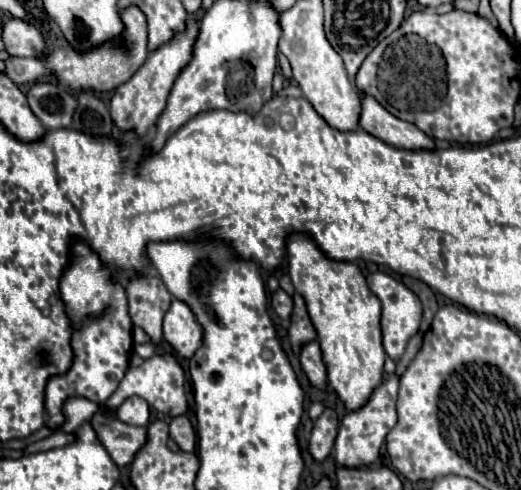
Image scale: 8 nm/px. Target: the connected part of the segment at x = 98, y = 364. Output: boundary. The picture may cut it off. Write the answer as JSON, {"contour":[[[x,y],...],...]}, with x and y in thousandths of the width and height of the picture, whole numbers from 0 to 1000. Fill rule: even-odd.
{"contour":[[[157,494],[138,502],[138,535],[115,571],[119,612],[131,645],[142,661],[138,710],[142,743],[123,767],[104,767],[88,788],[88,841],[92,869],[111,873],[119,865],[119,824],[131,808],[161,808],[177,820],[203,820],[226,792],[250,727],[253,727],[253,657],[246,645],[246,616],[238,588],[211,576],[211,551],[196,543],[188,522]]]}

